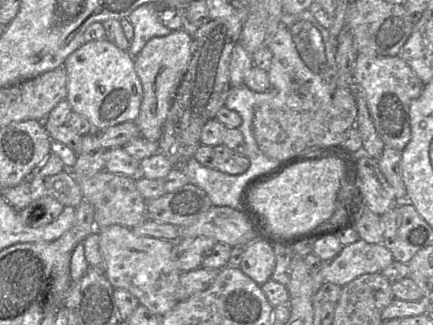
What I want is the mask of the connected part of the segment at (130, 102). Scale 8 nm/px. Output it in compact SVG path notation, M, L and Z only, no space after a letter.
M107 39L86 42L64 61L67 96L71 109L86 118L93 131L124 122L135 122L142 101L142 85L135 71L134 57Z

